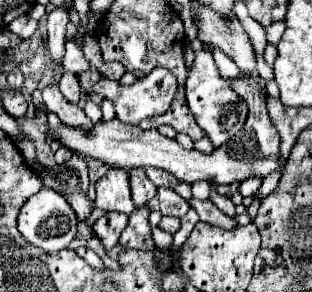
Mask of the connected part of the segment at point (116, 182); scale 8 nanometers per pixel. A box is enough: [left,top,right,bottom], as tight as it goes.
[96,168,134,214]

